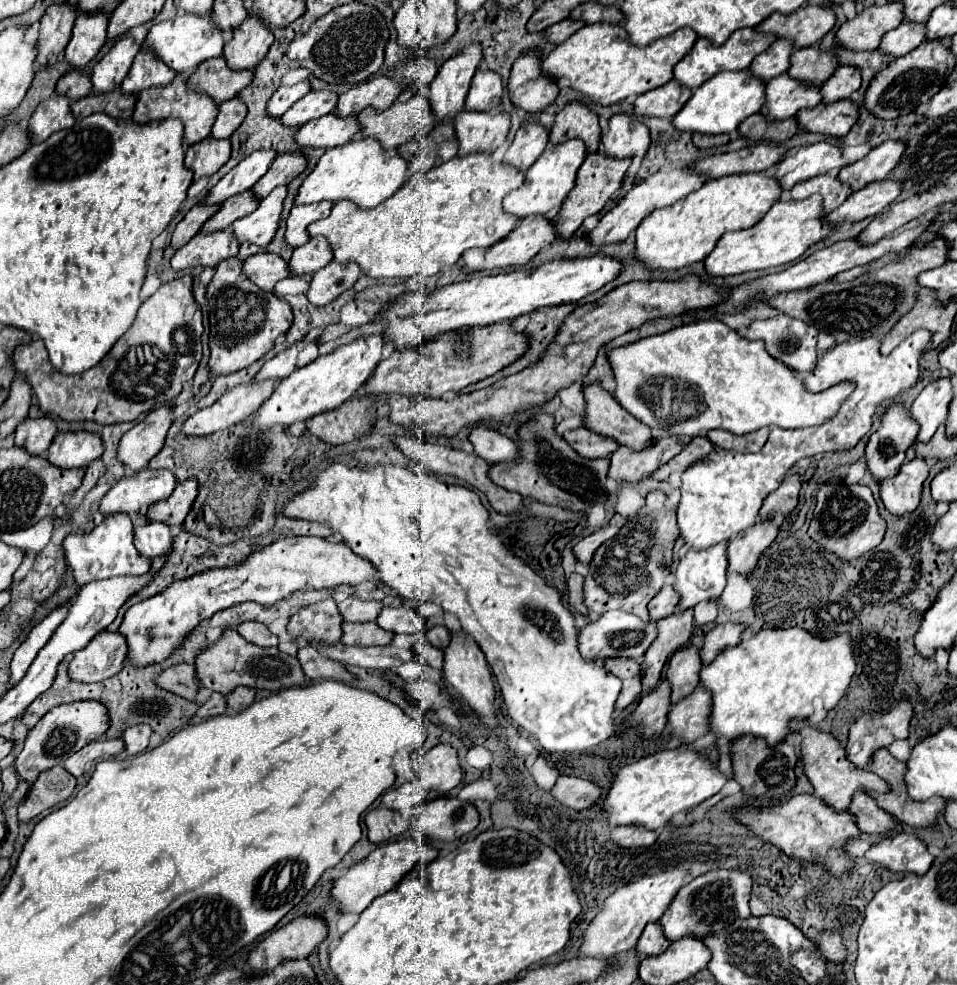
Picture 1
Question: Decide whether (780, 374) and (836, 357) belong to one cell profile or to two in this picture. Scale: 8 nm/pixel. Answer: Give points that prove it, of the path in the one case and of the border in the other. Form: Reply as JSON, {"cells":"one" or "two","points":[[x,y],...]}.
{"cells":"two","points":[[837,414],[843,402],[854,392],[856,384],[853,381],[845,380],[840,384],[835,384],[832,388],[816,393],[807,390],[801,374]]}

